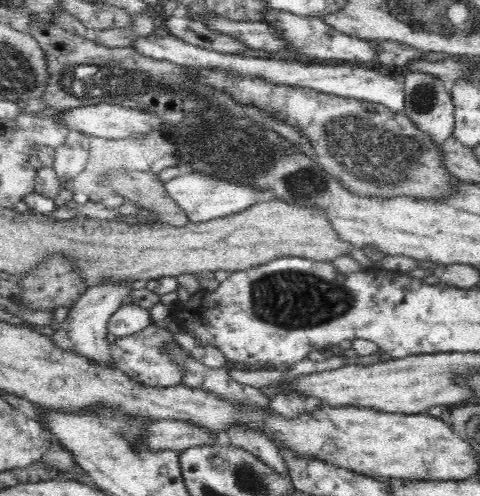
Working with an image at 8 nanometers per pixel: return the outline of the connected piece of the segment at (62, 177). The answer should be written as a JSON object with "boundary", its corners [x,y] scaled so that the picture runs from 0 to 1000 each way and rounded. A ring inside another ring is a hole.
{"boundary":[[[146,264],[138,286],[115,300],[108,337],[121,353],[125,371],[144,363],[150,369],[181,333],[188,306],[188,282],[183,272],[167,264]]]}

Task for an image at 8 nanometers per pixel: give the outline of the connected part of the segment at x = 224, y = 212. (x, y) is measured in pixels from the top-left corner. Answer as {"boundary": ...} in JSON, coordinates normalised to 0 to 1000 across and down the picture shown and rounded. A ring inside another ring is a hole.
{"boundary":[[[417,345],[377,349],[365,359],[342,367],[342,381],[346,381],[350,395],[392,435],[396,450],[475,438],[515,423],[521,415],[531,415],[542,407],[542,401],[535,399],[542,381],[533,381],[525,373],[492,369],[429,349],[417,349]]]}

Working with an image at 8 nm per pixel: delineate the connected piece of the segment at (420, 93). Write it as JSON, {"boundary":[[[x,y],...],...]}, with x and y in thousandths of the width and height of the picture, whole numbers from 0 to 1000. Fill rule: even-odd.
{"boundary":[[[850,143],[842,153],[842,232],[863,246],[877,264],[900,272],[904,286],[921,294],[946,262],[946,204],[942,188],[921,159],[892,147]]]}

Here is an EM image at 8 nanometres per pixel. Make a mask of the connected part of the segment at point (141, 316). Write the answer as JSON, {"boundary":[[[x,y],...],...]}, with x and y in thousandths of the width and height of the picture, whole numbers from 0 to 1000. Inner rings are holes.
{"boundary":[[[267,609],[229,637],[225,673],[258,681],[292,671],[313,655],[313,625]]]}

